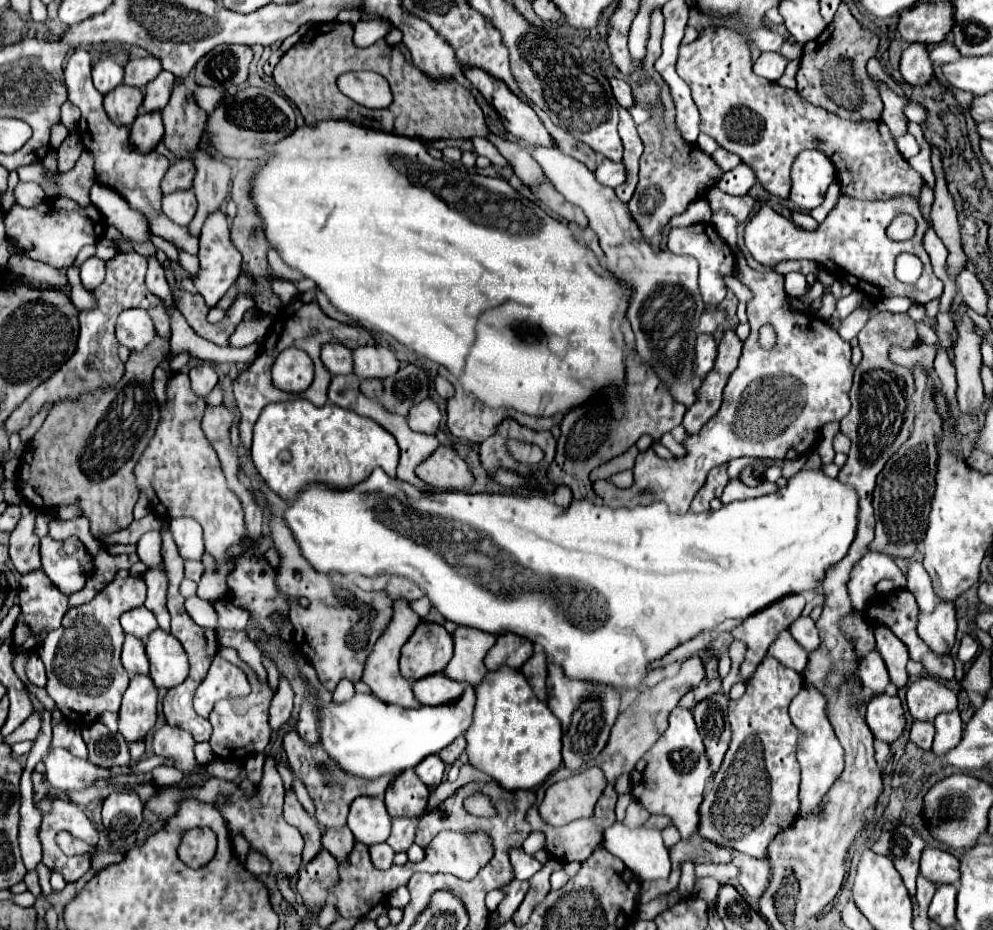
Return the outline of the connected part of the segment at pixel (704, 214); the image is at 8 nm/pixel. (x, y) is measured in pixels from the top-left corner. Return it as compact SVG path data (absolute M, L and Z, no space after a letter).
M699 198L697 202L689 204L689 208L677 216L671 218L671 226L691 226L691 224L699 224L699 222L709 222L711 216L711 206Z

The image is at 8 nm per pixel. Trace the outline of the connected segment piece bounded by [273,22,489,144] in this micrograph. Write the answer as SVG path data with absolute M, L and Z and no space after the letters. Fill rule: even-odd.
M341 22L313 24L309 32L279 60L273 70L275 84L283 94L299 108L307 124L317 120L351 120L369 128L379 128L399 136L407 136L419 142L435 142L449 138L487 138L489 128L485 124L483 112L477 106L473 94L463 88L455 78L433 80L415 64L407 62L397 46L389 46L385 40L377 40L367 48L353 44L353 26ZM347 70L371 70L387 78L395 100L389 108L371 110L359 106L351 98L339 92L337 76Z

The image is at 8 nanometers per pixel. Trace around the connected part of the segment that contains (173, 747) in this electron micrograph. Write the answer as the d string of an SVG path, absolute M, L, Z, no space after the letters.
M161 726L153 734L153 752L159 756L175 758L179 770L197 770L197 762L193 760L195 740L189 732L175 726Z

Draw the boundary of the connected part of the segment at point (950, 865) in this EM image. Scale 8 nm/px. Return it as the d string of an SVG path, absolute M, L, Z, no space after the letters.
M925 848L921 856L921 872L935 884L957 884L959 860L947 850Z

